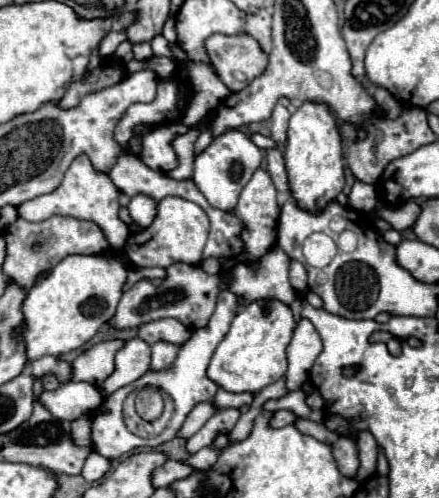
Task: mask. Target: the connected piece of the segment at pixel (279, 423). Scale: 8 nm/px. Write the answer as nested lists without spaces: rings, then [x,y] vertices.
[[[278,410],[278,412],[274,412],[272,426],[282,428],[282,426],[288,426],[288,424],[294,424],[296,420],[298,420],[298,416],[292,410]]]

